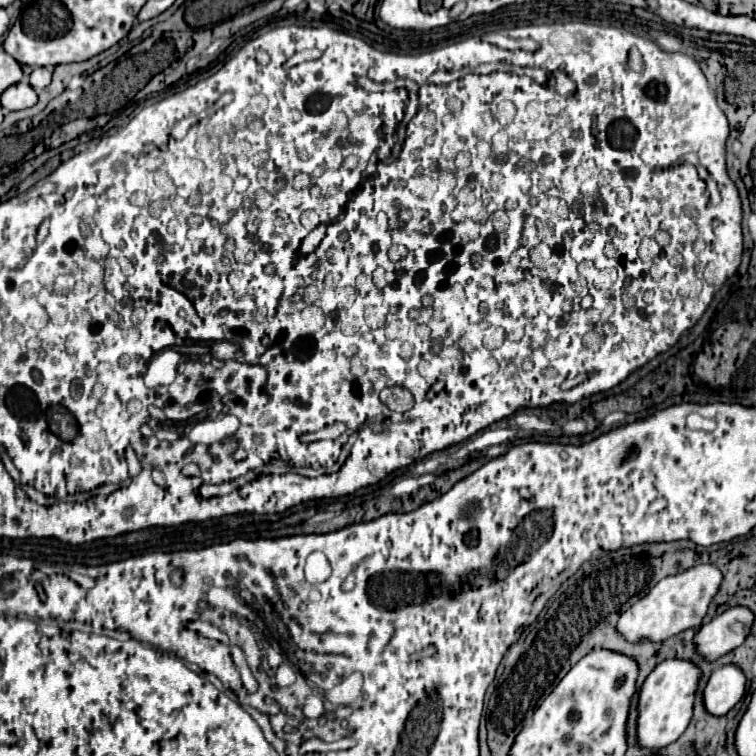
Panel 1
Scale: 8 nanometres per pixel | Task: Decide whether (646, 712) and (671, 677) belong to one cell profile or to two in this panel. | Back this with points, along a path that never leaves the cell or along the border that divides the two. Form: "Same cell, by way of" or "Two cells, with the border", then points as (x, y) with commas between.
Same cell, by way of (666, 698)

